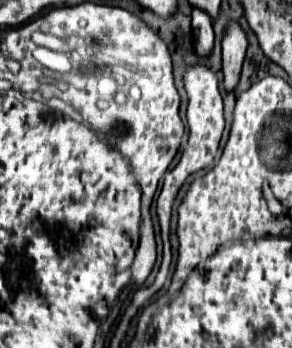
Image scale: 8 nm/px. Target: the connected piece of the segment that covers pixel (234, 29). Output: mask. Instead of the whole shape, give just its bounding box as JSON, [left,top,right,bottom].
[223,24,247,92]

